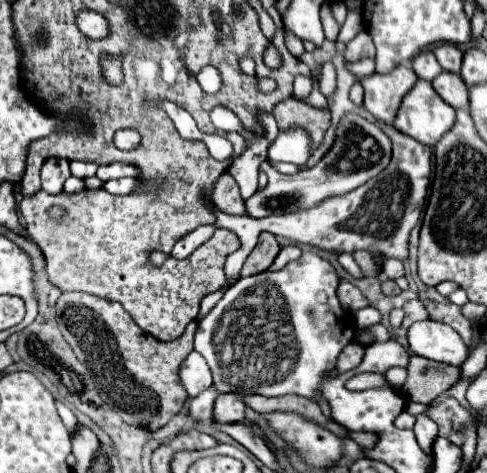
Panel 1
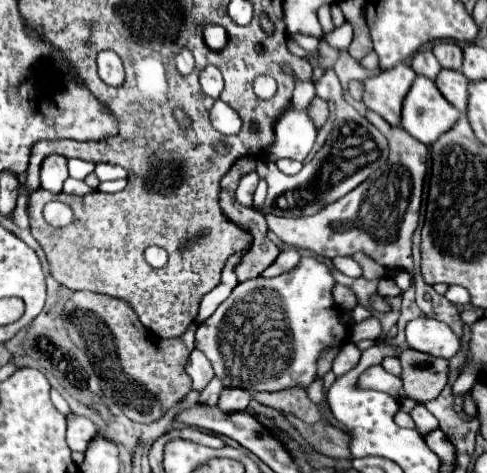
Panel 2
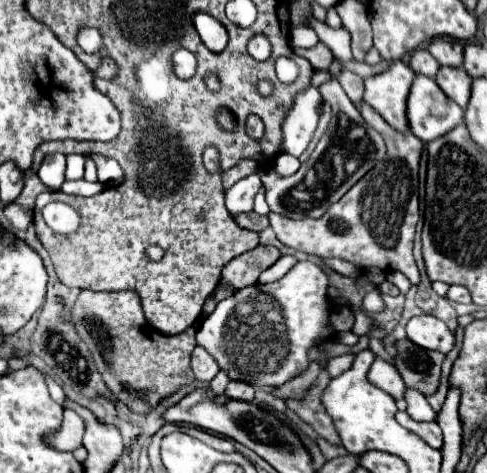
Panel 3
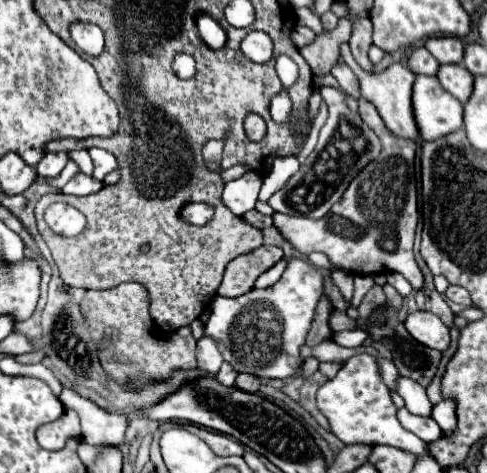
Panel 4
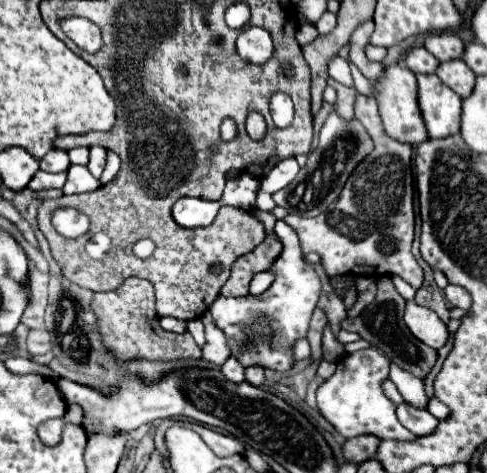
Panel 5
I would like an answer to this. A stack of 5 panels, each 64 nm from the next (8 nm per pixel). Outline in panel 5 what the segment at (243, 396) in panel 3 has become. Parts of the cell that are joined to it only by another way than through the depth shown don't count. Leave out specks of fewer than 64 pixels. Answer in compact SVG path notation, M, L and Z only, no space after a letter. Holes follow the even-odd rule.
M254 364L254 366L250 366L248 370L246 370L246 380L250 382L250 384L264 384L264 380L266 380L266 368L264 366L260 366L260 364Z

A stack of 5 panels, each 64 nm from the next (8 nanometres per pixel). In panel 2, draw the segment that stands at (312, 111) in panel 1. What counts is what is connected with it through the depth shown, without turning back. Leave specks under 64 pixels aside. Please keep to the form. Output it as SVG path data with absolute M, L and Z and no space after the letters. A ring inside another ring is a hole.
M314 98L308 112L310 112L316 128L320 128L326 122L326 118L328 118L328 104L322 98Z

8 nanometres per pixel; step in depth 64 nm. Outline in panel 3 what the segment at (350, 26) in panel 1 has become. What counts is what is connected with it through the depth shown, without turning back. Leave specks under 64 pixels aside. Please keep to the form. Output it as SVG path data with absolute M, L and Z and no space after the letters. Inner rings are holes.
M314 16L308 18L308 24L310 24L310 28L318 34L318 38L334 52L335 57L341 61L350 61L353 59L350 34L346 32L346 28L332 30L330 26L326 26L324 22L320 22L320 20L314 18Z

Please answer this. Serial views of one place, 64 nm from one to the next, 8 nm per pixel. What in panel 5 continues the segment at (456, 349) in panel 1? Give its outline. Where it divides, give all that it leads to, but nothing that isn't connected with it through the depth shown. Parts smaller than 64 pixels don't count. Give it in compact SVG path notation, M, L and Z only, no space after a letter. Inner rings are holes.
M416 302L406 304L404 322L418 340L422 340L424 344L428 344L434 350L442 348L448 340L446 324L436 316L436 312L432 312L430 308L418 306Z

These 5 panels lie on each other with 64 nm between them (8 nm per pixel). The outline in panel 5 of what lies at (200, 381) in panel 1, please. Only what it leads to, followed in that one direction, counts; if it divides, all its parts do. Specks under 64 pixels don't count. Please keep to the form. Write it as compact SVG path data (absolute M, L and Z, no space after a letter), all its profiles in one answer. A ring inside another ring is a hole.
M210 312L202 316L202 322L206 328L206 346L202 348L202 358L210 360L212 366L222 366L232 354L228 338L224 336L224 332L220 332L220 328L216 328L216 322L212 320Z

